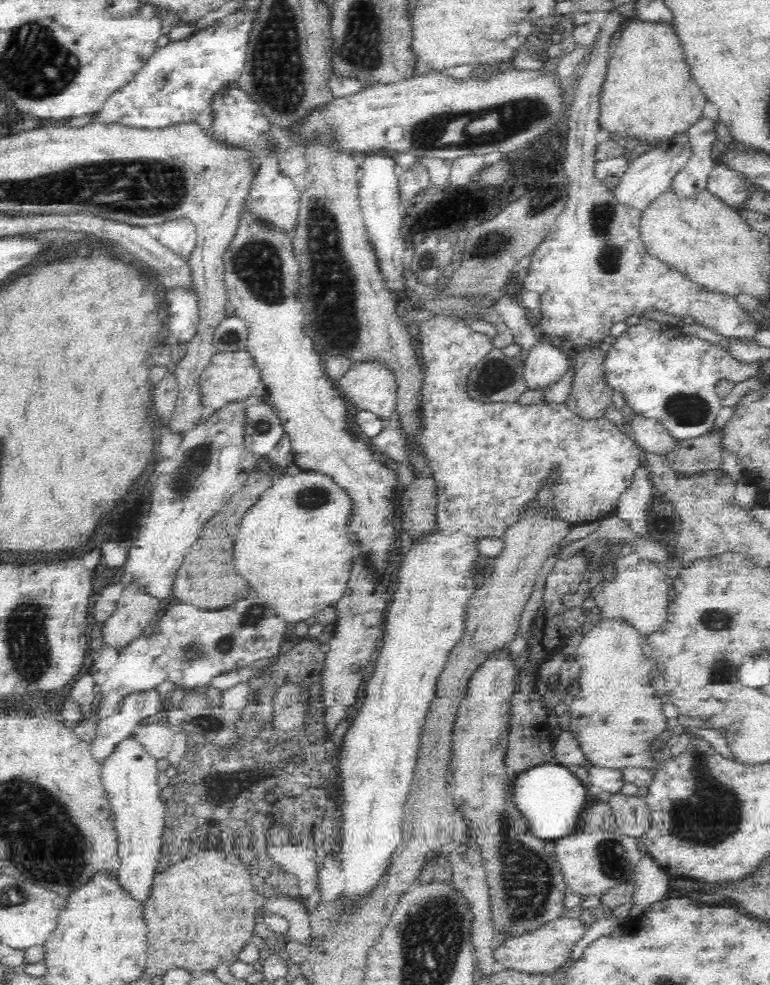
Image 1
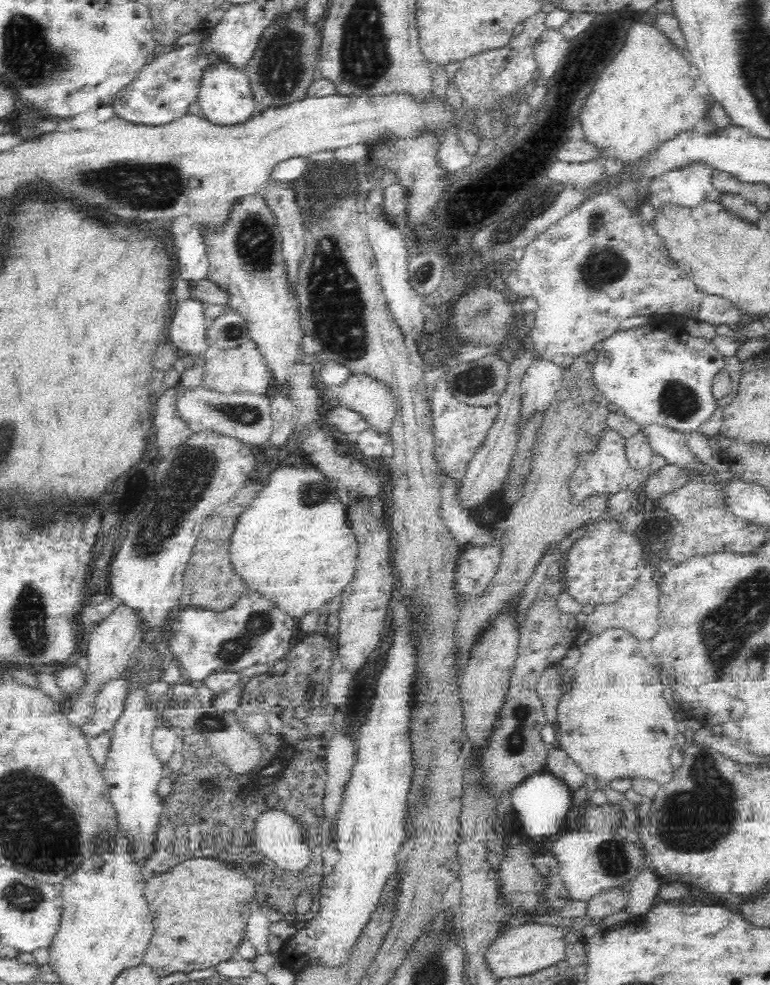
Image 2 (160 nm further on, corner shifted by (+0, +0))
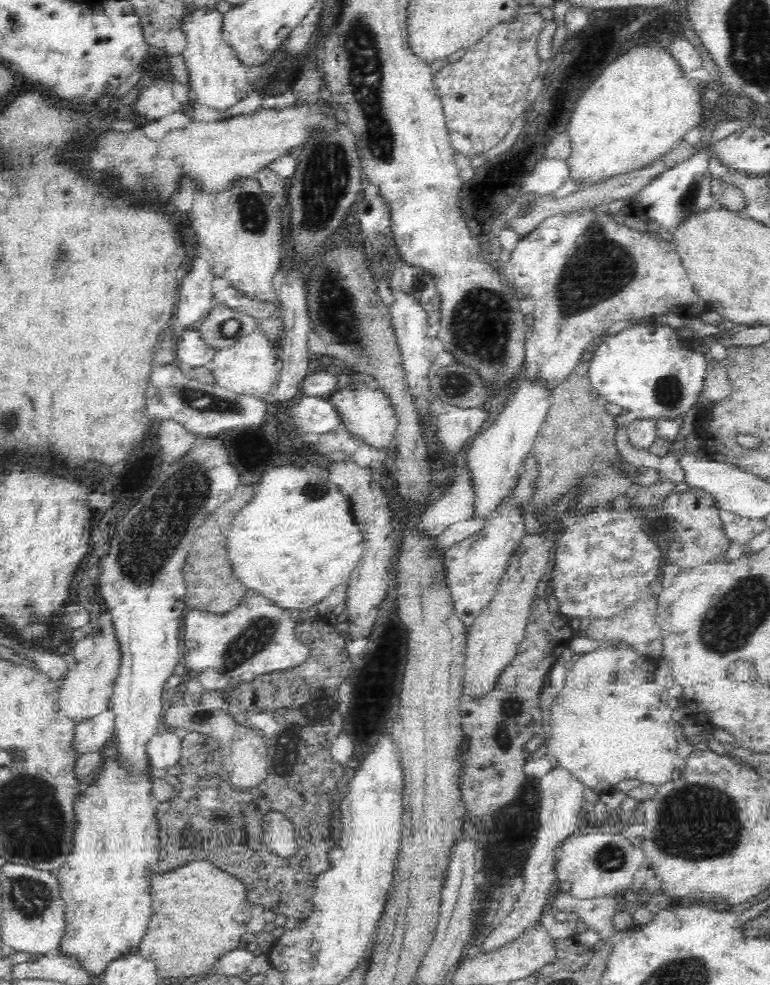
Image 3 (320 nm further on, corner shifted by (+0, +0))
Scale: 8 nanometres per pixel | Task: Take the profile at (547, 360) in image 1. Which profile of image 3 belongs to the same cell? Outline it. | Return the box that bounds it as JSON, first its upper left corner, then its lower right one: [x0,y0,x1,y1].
[462,377,553,520]

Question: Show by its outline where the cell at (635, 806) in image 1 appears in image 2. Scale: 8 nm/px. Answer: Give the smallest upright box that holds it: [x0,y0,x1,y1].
[557,628,678,832]

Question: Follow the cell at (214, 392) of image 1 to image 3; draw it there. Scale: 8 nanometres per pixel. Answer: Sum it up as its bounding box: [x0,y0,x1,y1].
[209,328,279,398]

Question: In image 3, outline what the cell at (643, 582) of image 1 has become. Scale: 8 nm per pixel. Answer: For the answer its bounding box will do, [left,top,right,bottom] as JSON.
[585,593,661,649]

